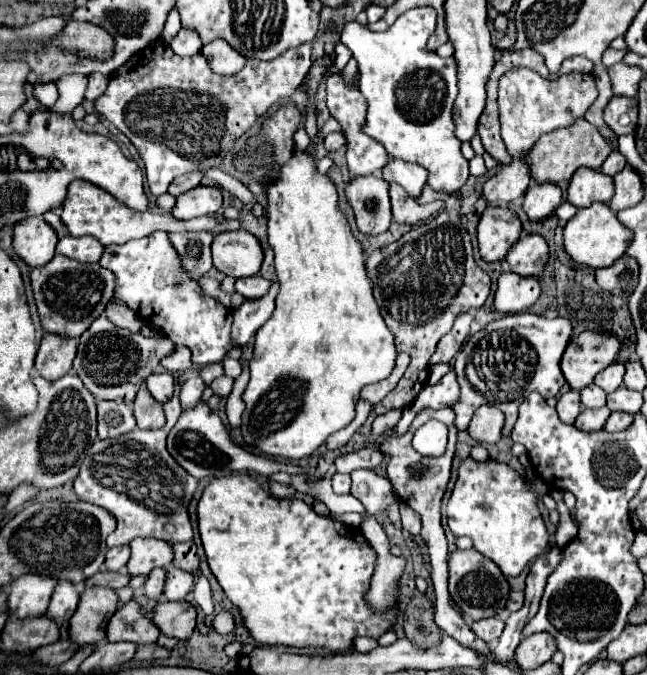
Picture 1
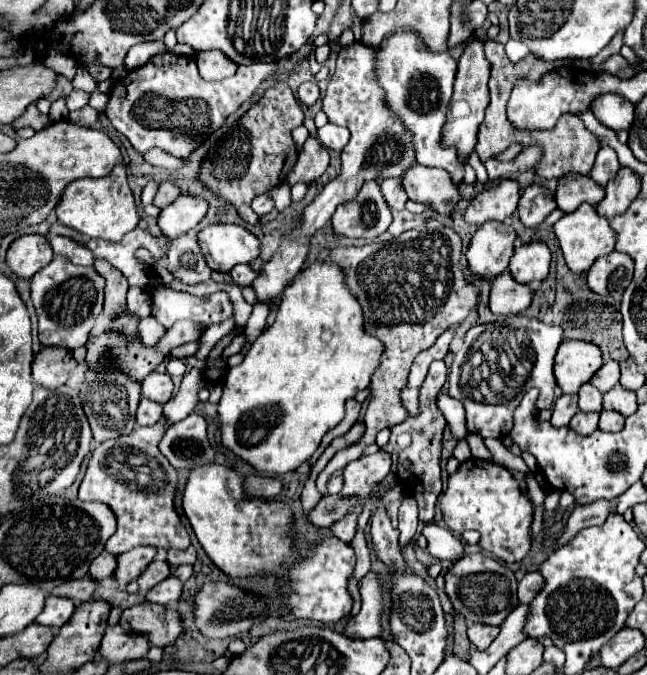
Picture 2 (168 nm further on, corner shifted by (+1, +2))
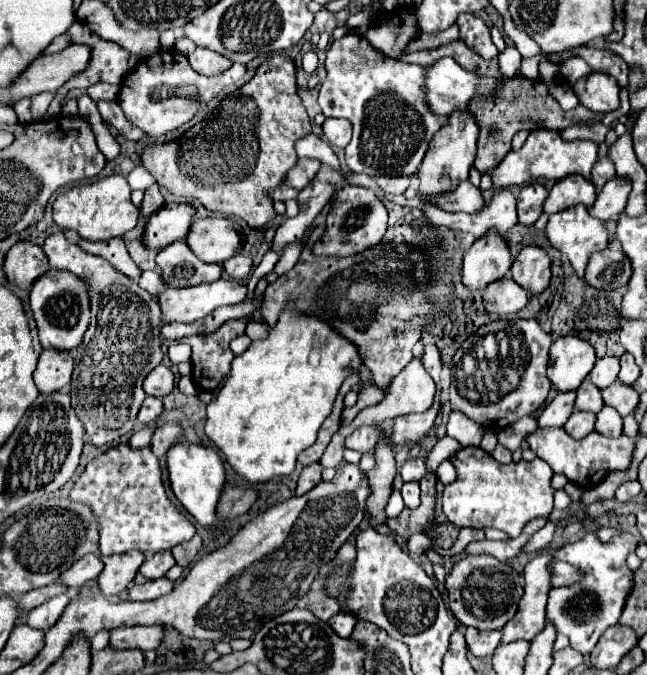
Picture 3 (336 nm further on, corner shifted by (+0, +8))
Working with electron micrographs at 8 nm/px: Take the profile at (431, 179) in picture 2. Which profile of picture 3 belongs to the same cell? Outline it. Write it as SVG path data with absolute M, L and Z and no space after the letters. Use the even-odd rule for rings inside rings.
M468 180L458 184L458 188L454 192L448 192L444 196L438 196L434 200L434 204L446 212L478 212L484 208L484 198L480 188L472 186Z

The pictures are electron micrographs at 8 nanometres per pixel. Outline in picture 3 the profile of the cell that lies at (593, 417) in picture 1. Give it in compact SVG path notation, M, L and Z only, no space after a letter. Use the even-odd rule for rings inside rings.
M574 410L572 416L568 418L568 422L564 424L564 430L580 440L580 438L586 438L590 432L594 432L594 422L596 422L596 416L592 412L582 412L582 410Z

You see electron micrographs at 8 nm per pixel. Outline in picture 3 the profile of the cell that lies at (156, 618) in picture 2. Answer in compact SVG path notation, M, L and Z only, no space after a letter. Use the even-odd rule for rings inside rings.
M122 626L110 634L110 648L126 650L138 648L142 652L156 650L162 642L164 630L160 626Z

